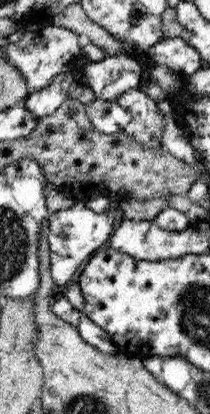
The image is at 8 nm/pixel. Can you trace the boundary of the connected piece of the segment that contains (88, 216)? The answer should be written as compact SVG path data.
M111 201L111 209L105 213L95 213L85 207L85 202L74 204L70 209L52 212L47 219L47 243L50 250L50 273L54 284L65 285L74 273L98 251L114 231L114 220L119 208L118 201Z

